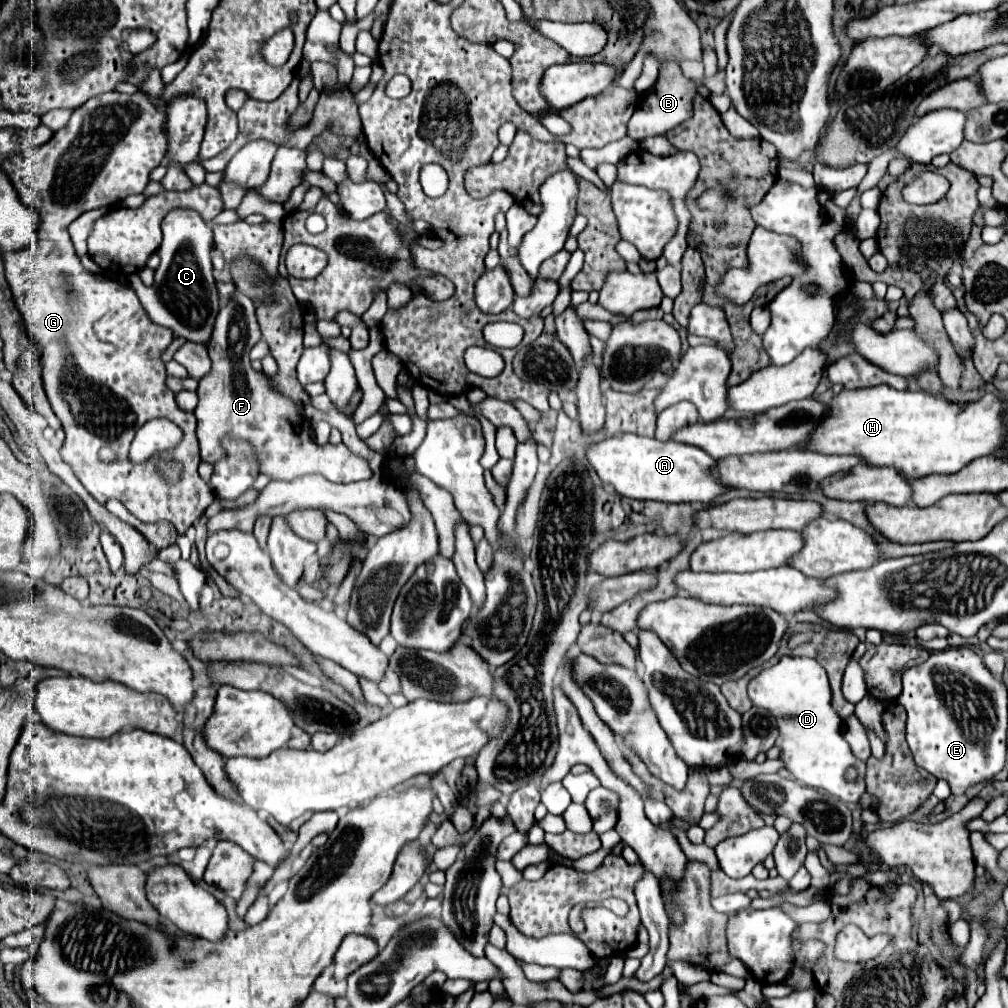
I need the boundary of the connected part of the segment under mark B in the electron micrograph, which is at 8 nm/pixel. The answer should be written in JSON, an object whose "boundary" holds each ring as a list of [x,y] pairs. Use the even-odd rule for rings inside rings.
{"boundary":[[[664,63],[660,65],[660,77],[656,85],[644,95],[644,101],[638,103],[636,113],[632,115],[628,123],[628,137],[634,141],[642,141],[650,135],[664,135],[672,127],[680,125],[692,115],[692,99],[696,95],[696,85],[700,81],[690,81],[682,75],[680,67],[676,63]]]}

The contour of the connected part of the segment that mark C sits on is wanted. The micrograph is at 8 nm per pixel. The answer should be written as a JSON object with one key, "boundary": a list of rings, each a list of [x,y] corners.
{"boundary":[[[176,209],[170,211],[162,221],[162,233],[164,233],[164,241],[156,251],[160,257],[160,269],[156,269],[154,285],[144,287],[144,283],[140,281],[134,283],[132,275],[126,277],[126,283],[136,291],[152,323],[172,329],[176,335],[184,337],[186,341],[208,345],[208,341],[212,339],[214,319],[220,309],[216,283],[212,277],[212,261],[210,261],[212,243],[214,243],[212,229],[202,221],[202,217],[196,211]]]}

